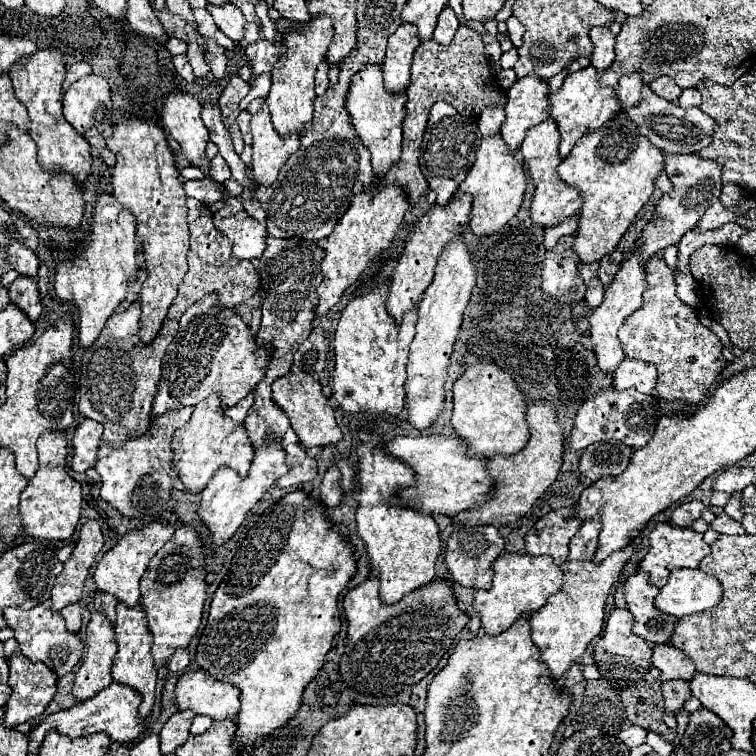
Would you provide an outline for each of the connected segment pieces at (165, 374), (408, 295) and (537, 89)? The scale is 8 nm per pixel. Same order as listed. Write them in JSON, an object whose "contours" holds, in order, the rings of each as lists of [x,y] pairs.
{"contours":[[[[208,294],[180,318],[178,334],[162,360],[162,378],[152,416],[160,416],[170,408],[194,406],[212,392],[220,394],[222,408],[226,410],[258,386],[268,362],[270,346],[258,344],[250,326],[234,310],[218,304],[216,294]]],[[[456,192],[456,196],[452,196],[452,200],[446,206],[434,204],[412,226],[412,232],[410,232],[410,238],[408,238],[408,242],[404,246],[404,252],[400,254],[400,258],[396,262],[396,268],[394,268],[394,274],[392,274],[392,286],[390,286],[390,294],[388,294],[388,302],[386,302],[386,308],[394,316],[396,322],[402,320],[406,310],[410,310],[414,304],[418,304],[424,290],[432,282],[436,260],[438,260],[440,252],[444,250],[444,246],[454,236],[458,236],[466,228],[466,224],[470,220],[470,204],[472,204],[470,196],[466,196],[462,192]]],[[[534,72],[524,78],[518,78],[508,90],[506,122],[502,124],[500,134],[512,152],[520,148],[528,128],[544,122],[550,116],[548,94],[548,82]]]]}

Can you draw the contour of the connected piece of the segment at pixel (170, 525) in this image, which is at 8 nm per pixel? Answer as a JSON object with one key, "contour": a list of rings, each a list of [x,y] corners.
{"contour":[[[168,512],[162,520],[156,520],[154,524],[146,524],[140,530],[130,530],[126,532],[126,536],[112,548],[108,550],[102,560],[96,566],[94,572],[94,582],[98,586],[98,590],[102,592],[112,592],[120,602],[134,606],[140,600],[140,578],[148,568],[150,558],[166,544],[166,540],[170,540],[170,536],[176,530],[176,514]]]}

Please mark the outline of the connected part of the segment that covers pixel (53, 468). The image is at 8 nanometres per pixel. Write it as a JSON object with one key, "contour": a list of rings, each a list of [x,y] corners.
{"contour":[[[54,430],[44,432],[38,438],[36,446],[38,446],[40,466],[36,474],[30,478],[28,488],[20,496],[20,516],[24,532],[38,540],[68,540],[74,534],[76,524],[80,520],[82,488],[66,472],[66,456],[68,456],[66,432],[54,432]]]}

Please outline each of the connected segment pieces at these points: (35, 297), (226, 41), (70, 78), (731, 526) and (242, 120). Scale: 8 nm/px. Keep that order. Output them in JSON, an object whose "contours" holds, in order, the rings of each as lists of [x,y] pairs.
{"contours":[[[[18,276],[12,286],[8,286],[10,292],[10,300],[14,304],[18,304],[32,322],[38,320],[40,312],[42,312],[42,304],[40,304],[40,292],[36,286],[36,280],[30,276]]],[[[196,8],[196,10],[194,10],[194,20],[196,20],[198,32],[200,32],[202,36],[216,40],[222,48],[228,48],[228,50],[234,50],[234,48],[236,48],[236,44],[234,44],[228,36],[222,36],[222,30],[214,24],[214,20],[212,20],[212,16],[210,16],[208,10]]],[[[74,62],[68,66],[68,74],[64,78],[64,90],[68,90],[76,80],[80,80],[82,76],[92,74],[92,66],[88,62]]],[[[726,514],[716,516],[716,520],[710,524],[710,528],[714,528],[720,534],[744,534],[746,532],[738,522],[734,522],[732,518],[728,518]]],[[[242,110],[242,112],[240,112],[240,116],[238,116],[238,126],[240,126],[240,132],[243,134],[244,143],[248,145],[252,144],[250,118],[252,118],[252,114],[250,114],[250,112],[246,112],[246,110]]]]}

